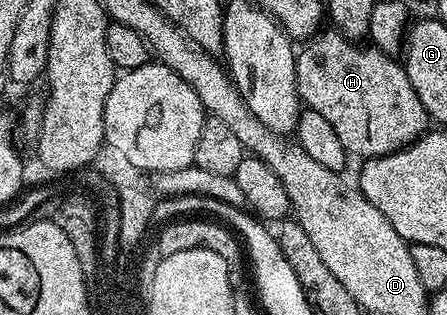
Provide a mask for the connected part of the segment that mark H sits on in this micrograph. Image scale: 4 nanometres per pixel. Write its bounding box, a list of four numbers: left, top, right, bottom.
[296,28,426,160]

